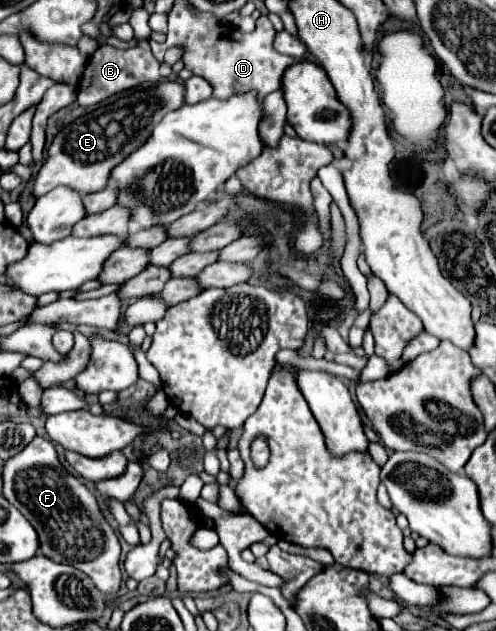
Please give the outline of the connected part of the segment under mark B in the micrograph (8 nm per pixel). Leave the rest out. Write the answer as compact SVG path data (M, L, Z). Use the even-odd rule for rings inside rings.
M140 40L134 48L128 48L128 50L116 50L112 46L102 46L88 58L84 76L78 84L76 100L80 106L94 106L94 104L106 100L108 96L134 88L138 84L144 84L144 82L154 84L160 80L158 68L160 68L160 62L154 58L148 40Z

